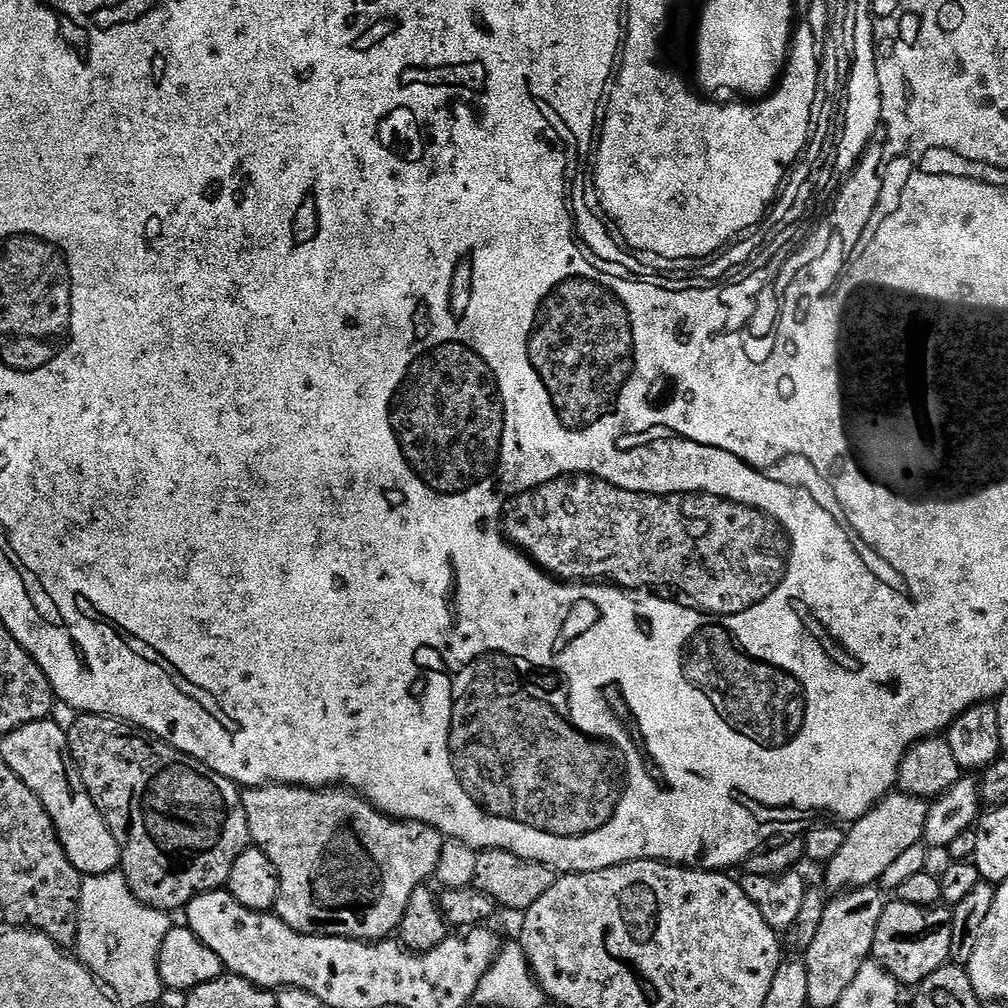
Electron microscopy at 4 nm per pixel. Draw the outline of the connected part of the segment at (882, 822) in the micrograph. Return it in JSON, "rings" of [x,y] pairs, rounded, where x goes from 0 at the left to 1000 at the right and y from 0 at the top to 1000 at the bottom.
{"rings":[[[882,788],[838,824],[837,834],[816,862],[820,884],[825,887],[844,885],[847,881],[864,881],[879,867],[879,862],[903,839],[914,836],[919,823],[922,795],[909,790]]]}

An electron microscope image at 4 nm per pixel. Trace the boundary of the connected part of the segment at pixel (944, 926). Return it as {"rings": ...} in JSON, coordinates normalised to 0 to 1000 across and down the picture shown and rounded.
{"rings":[[[890,892],[878,896],[871,923],[867,927],[865,948],[894,977],[912,978],[916,972],[923,970],[923,966],[927,966],[927,962],[941,955],[943,931],[946,928],[944,908],[945,902],[940,899],[916,901]]]}

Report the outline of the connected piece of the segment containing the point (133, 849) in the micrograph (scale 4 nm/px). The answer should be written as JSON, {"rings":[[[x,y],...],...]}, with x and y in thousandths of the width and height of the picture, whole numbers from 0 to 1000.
{"rings":[[[92,706],[76,709],[74,712],[76,714],[71,719],[66,719],[65,725],[71,751],[79,765],[78,774],[85,780],[85,784],[89,788],[93,800],[101,808],[109,827],[113,827],[113,831],[117,835],[119,840],[119,861],[131,886],[145,899],[156,901],[168,907],[175,907],[178,901],[179,904],[186,902],[187,897],[193,889],[199,889],[205,885],[219,884],[225,878],[228,863],[232,863],[232,855],[236,855],[238,848],[250,837],[248,819],[244,815],[242,792],[236,779],[230,774],[225,774],[220,768],[208,764],[208,760],[196,756],[184,746],[178,746],[176,742],[167,739],[164,734],[157,733],[150,726],[144,726],[143,723],[135,721],[134,718],[127,718],[123,714],[115,714],[111,710],[98,710]]]}

